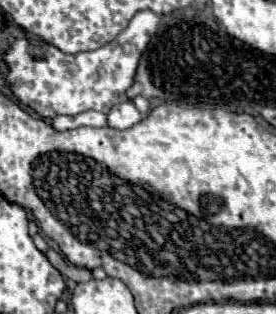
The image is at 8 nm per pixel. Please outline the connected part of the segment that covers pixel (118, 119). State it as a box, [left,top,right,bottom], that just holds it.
[107,100,141,130]

